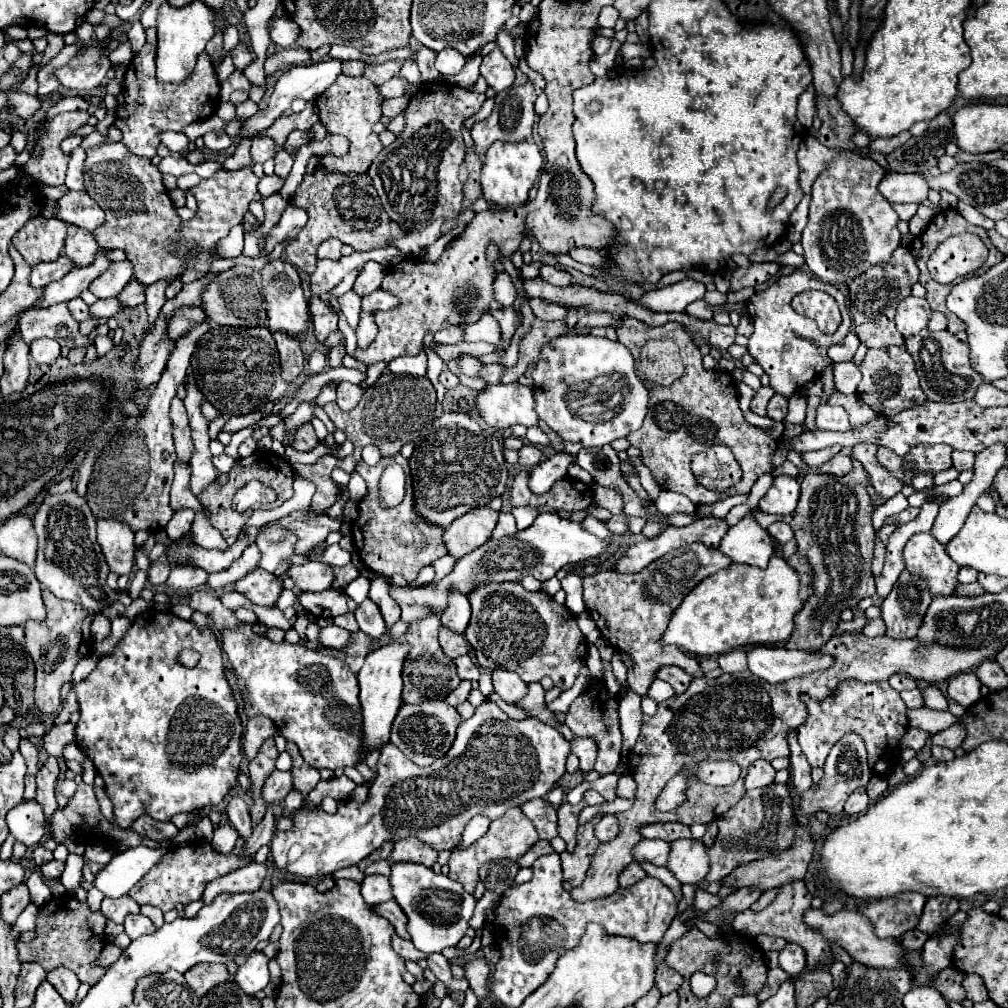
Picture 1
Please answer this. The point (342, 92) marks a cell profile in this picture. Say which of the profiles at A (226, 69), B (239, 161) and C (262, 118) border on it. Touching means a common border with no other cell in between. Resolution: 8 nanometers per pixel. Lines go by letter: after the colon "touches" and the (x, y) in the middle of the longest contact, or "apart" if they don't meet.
A: apart
B: apart
C: touches (328, 86)

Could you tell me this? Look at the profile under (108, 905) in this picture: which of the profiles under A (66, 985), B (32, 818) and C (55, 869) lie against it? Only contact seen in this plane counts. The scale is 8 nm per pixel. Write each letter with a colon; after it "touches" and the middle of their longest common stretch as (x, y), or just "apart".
A: apart
B: apart
C: apart

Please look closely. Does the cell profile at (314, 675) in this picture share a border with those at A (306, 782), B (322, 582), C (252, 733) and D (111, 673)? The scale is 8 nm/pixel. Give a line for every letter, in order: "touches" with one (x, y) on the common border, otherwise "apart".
A: touches (301, 755)
B: apart
C: touches (266, 717)
D: touches (223, 653)

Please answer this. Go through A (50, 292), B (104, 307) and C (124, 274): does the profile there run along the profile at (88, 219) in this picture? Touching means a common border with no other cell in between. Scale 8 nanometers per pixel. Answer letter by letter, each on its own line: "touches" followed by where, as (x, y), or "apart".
A: apart
B: apart
C: apart

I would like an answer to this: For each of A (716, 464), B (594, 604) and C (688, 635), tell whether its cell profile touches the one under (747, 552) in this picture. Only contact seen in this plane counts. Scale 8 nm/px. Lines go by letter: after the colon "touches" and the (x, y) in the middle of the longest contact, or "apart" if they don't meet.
A: apart
B: touches (724, 555)
C: touches (755, 565)

